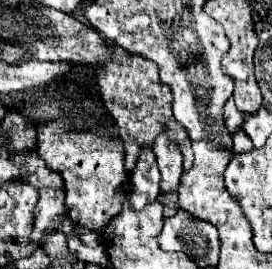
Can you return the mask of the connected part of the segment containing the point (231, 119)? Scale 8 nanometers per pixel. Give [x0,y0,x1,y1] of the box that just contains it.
[224,97,244,133]

